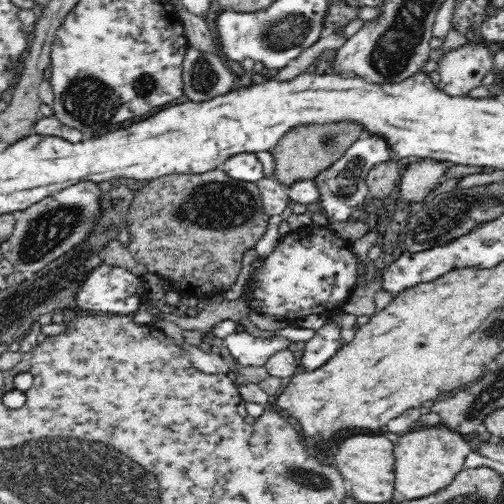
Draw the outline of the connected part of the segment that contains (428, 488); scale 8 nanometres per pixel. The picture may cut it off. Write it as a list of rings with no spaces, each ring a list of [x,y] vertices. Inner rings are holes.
[[[443,425],[425,427],[418,432],[408,431],[400,436],[399,443],[394,446],[394,472],[396,474],[396,500],[416,500],[424,496],[432,496],[452,484],[456,474],[464,469],[464,460],[470,454],[469,438],[449,430]]]

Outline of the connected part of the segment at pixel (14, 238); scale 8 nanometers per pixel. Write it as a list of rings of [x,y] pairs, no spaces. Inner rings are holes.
[[[80,181],[19,211],[13,234],[2,244],[3,258],[10,261],[16,271],[26,275],[38,272],[92,233],[98,222],[101,193],[96,183]]]

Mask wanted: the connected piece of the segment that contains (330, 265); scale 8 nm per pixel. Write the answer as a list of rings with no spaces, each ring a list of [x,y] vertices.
[[[310,225],[308,228],[299,230],[298,232],[291,232],[285,236],[282,236],[278,245],[274,250],[262,260],[261,267],[257,270],[254,277],[254,285],[249,290],[249,307],[253,312],[260,312],[260,314],[270,314],[276,316],[278,320],[285,320],[286,322],[298,321],[308,314],[324,314],[327,317],[334,315],[342,310],[343,304],[347,301],[347,298],[353,291],[353,286],[357,280],[356,275],[357,257],[352,253],[350,243],[345,239],[340,238],[334,231],[327,227],[318,227],[316,225]]]

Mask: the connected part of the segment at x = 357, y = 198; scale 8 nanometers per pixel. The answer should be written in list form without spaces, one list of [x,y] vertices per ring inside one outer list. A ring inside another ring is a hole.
[[[369,134],[367,138],[360,138],[348,147],[348,150],[329,167],[326,167],[313,180],[319,190],[318,206],[324,210],[329,222],[347,221],[349,216],[357,211],[358,206],[368,198],[367,182],[368,171],[379,162],[395,159],[385,138]]]

